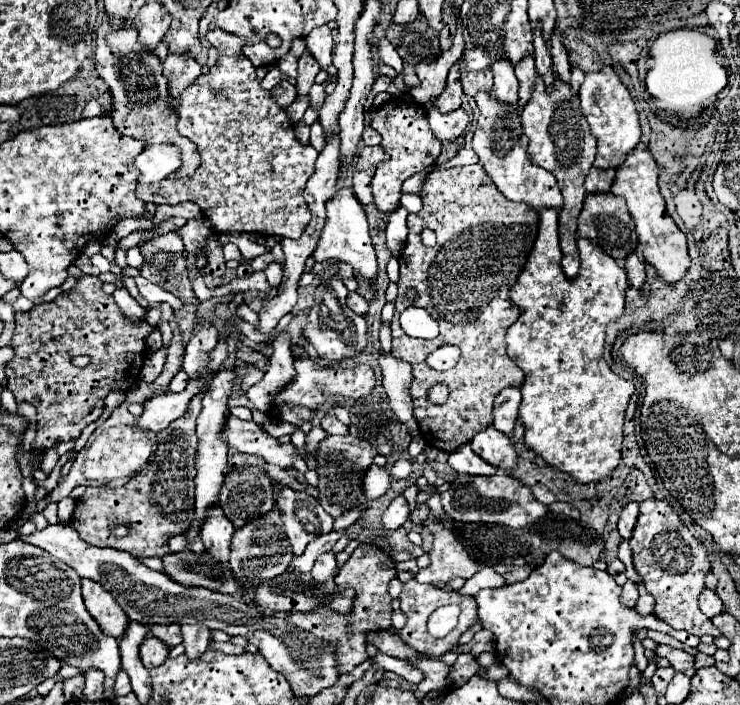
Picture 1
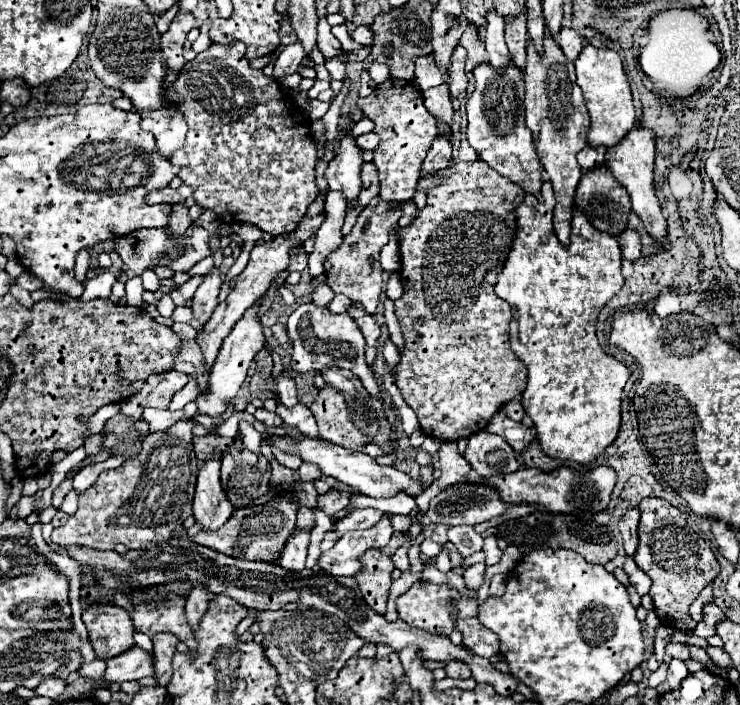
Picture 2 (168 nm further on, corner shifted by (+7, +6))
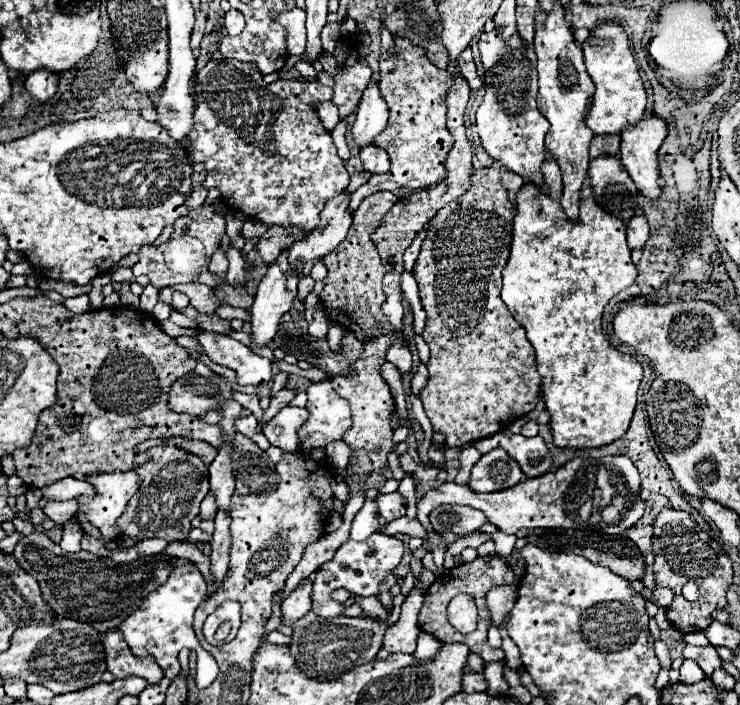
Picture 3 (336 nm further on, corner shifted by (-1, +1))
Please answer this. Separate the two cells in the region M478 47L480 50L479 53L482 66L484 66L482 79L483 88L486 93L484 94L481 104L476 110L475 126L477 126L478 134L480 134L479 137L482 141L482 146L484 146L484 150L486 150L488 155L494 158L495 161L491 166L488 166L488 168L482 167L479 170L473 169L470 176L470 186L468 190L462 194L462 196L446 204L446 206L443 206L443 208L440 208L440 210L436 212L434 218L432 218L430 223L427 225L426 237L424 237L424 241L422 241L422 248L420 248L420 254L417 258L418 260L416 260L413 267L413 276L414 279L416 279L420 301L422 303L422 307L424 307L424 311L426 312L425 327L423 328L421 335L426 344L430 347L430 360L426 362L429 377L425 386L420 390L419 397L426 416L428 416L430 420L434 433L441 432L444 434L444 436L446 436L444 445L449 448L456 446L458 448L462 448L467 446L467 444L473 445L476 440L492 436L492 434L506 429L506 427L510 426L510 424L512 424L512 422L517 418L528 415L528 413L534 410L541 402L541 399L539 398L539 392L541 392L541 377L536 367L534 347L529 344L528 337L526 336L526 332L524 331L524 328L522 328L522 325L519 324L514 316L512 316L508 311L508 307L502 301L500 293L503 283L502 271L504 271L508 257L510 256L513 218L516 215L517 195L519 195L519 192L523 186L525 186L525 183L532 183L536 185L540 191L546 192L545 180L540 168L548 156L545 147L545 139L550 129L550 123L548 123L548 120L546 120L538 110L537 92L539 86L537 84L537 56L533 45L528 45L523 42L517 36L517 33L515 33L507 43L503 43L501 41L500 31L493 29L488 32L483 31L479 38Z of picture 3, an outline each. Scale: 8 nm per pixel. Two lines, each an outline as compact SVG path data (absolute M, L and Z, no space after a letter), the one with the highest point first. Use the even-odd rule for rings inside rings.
M495 29L488 32L483 31L479 38L478 47L482 66L484 66L482 79L483 88L486 91L475 113L475 126L480 134L481 144L488 155L494 158L497 163L502 164L513 174L521 176L525 183L532 183L540 191L546 192L545 180L540 168L548 156L545 139L550 129L550 123L538 110L537 92L539 86L537 84L537 56L534 47L523 42L517 33L507 43L503 43L500 31Z
M494 161L488 168L473 169L468 190L462 196L456 198L456 200L440 208L436 212L436 215L434 215L434 218L428 223L426 237L422 241L422 248L420 248L418 260L416 260L413 267L413 276L416 279L420 301L426 312L425 327L421 335L430 347L430 360L426 362L429 377L425 386L420 390L419 397L434 433L441 432L444 434L446 436L444 445L449 448L456 446L462 448L467 446L467 444L473 445L476 440L492 436L492 434L506 429L517 418L528 415L541 402L539 398L541 377L536 367L534 347L529 344L524 328L522 328L522 325L508 311L508 307L504 304L500 296L503 283L502 271L504 271L508 257L510 256L513 218L516 215L516 198L523 186L525 186L525 181L521 176L513 174L513 172L504 168L502 164L497 163L497 161Z

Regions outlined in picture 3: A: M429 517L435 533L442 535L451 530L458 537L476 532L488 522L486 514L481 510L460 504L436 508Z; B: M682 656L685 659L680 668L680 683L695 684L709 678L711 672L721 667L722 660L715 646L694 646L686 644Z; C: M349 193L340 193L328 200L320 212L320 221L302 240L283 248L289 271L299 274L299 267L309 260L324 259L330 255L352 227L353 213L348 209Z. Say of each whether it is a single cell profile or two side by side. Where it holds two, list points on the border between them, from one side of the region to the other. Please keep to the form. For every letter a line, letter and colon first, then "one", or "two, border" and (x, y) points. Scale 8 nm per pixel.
A: one
B: two, border (685, 659), (690, 658), (706, 677)
C: one

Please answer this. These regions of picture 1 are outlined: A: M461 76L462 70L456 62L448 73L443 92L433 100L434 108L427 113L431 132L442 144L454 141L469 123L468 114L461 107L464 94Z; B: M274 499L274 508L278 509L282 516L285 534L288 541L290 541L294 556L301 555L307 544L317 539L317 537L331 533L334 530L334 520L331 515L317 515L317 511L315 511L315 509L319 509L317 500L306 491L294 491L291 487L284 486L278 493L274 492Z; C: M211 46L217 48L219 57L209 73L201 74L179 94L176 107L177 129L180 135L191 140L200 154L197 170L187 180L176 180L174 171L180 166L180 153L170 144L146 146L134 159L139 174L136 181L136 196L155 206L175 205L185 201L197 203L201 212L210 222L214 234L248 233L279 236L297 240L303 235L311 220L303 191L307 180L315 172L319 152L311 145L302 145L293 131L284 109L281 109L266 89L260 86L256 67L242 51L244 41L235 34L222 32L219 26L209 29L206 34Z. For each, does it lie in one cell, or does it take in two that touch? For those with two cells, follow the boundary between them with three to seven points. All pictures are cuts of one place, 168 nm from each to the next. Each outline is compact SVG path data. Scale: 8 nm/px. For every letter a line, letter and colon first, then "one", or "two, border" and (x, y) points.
A: two, border (460, 107), (443, 113), (434, 108)
B: one
C: two, border (172, 175), (153, 185), (136, 186)

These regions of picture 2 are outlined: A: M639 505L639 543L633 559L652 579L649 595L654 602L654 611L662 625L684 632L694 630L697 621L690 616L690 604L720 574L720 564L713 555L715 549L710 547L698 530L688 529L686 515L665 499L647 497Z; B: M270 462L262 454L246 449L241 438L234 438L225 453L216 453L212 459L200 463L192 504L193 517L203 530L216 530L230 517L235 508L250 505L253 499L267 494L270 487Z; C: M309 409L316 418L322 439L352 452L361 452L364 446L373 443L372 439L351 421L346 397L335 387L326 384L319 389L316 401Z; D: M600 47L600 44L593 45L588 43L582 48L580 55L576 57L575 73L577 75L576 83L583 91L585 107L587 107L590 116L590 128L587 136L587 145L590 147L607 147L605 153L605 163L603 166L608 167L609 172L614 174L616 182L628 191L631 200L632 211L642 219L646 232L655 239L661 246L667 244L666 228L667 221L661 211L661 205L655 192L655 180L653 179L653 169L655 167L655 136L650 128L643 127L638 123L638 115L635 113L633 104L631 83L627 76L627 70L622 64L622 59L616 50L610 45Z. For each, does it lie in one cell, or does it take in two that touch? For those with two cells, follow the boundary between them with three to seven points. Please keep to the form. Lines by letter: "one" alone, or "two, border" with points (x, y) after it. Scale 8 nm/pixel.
A: one
B: two, border (222, 453), (220, 456), (220, 482), (228, 501), (234, 508)
C: one
D: two, border (637, 123), (619, 142), (607, 148)

